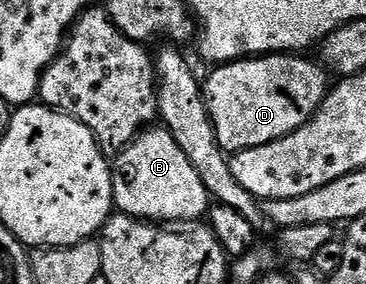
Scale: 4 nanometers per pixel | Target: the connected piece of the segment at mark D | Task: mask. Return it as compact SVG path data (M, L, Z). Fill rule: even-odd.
M263 55L247 57L229 63L219 64L204 81L206 110L210 116L212 127L216 131L216 139L227 154L233 155L260 147L264 143L272 143L292 131L296 131L304 123L308 123L316 110L322 105L328 92L328 74L317 60L309 61L306 55Z

